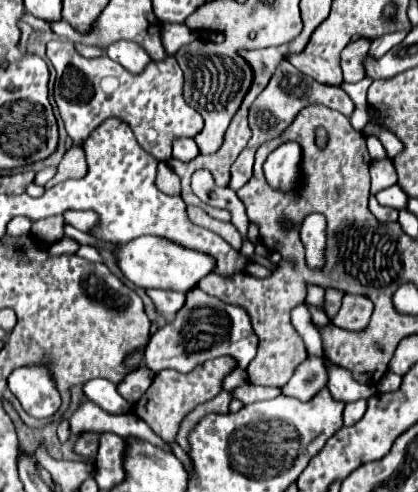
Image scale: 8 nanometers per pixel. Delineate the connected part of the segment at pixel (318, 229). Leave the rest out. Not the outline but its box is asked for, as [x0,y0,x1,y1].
[301,214,325,268]

